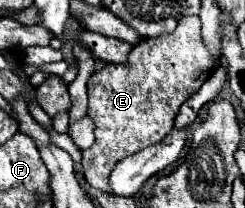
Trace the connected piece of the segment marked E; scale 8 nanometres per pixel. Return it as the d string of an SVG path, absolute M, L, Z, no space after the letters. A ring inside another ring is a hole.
M184 16L172 34L148 38L136 44L126 64L106 64L88 80L88 114L96 124L94 144L82 152L86 182L102 192L110 192L108 178L114 166L126 156L156 144L172 128L180 106L200 90L212 76L214 60L200 36L198 16Z

